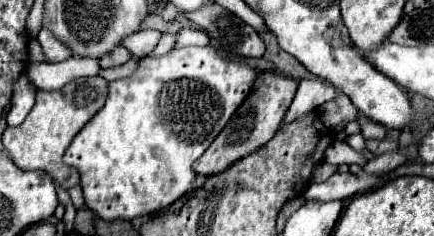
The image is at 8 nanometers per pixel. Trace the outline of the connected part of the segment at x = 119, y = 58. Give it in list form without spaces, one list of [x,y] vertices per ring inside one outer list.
[[[119,47],[117,51],[111,51],[109,55],[105,55],[105,57],[101,57],[99,59],[99,65],[103,67],[103,69],[107,69],[107,67],[115,67],[115,65],[123,65],[123,63],[127,63],[131,59],[131,53],[125,49],[125,47]]]

